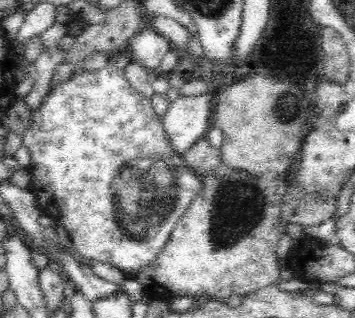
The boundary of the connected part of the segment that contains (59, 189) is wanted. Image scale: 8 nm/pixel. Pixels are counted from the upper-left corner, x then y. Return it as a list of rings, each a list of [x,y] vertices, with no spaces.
[[[111,61],[97,72],[72,73],[70,79],[65,82],[52,84],[46,96],[47,98],[44,98],[44,101],[35,110],[32,110],[32,125],[21,134],[22,145],[27,147],[31,153],[31,164],[26,168],[31,177],[31,185],[28,190],[36,196],[42,213],[48,215],[68,232],[68,237],[72,240],[72,245],[81,260],[85,262],[102,261],[102,263],[118,268],[127,276],[135,274],[142,267],[148,267],[150,263],[154,263],[153,259],[166,245],[172,230],[184,215],[192,199],[200,193],[203,176],[194,174],[192,168],[186,166],[183,156],[172,150],[163,127],[163,117],[157,117],[151,100],[136,91],[126,79],[124,70],[115,67]]]

